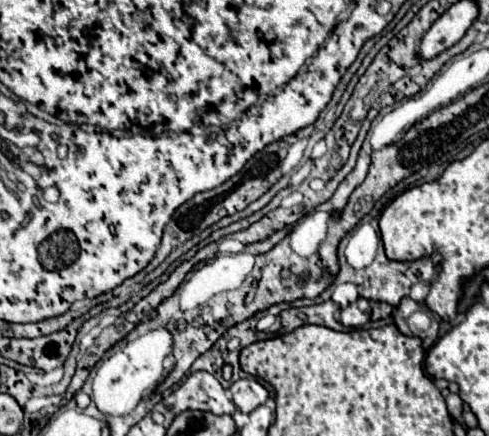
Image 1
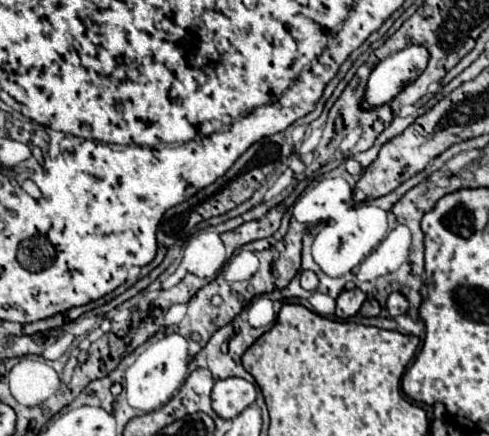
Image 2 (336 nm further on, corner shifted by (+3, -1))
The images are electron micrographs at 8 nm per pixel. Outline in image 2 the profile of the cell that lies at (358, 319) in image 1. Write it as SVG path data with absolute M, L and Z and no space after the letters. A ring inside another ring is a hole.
M358 288L354 290L344 290L338 298L336 298L336 316L340 320L346 320L346 318L352 318L354 314L358 314L358 310L362 308L366 300L366 294Z

